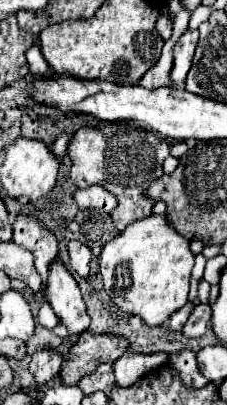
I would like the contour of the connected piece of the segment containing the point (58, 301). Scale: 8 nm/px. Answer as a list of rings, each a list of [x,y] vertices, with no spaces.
[[[59,259],[49,267],[45,299],[53,307],[59,323],[67,327],[69,335],[79,335],[89,329],[89,315],[85,311],[79,285]]]

